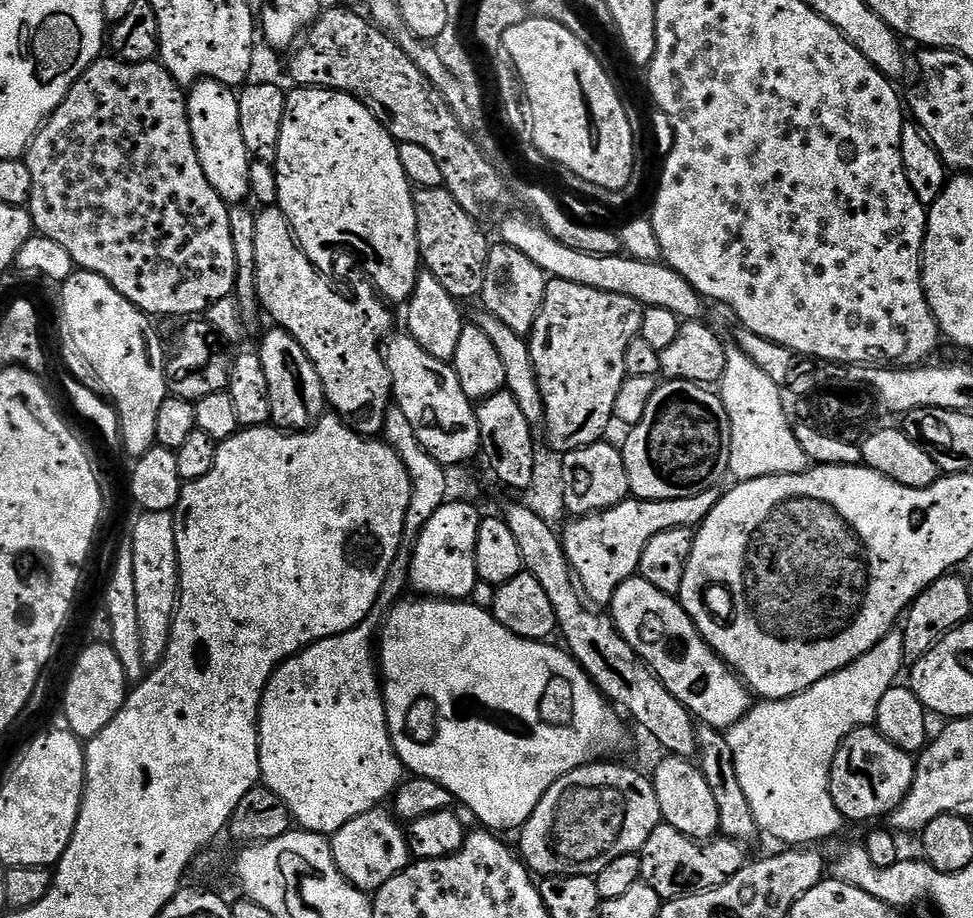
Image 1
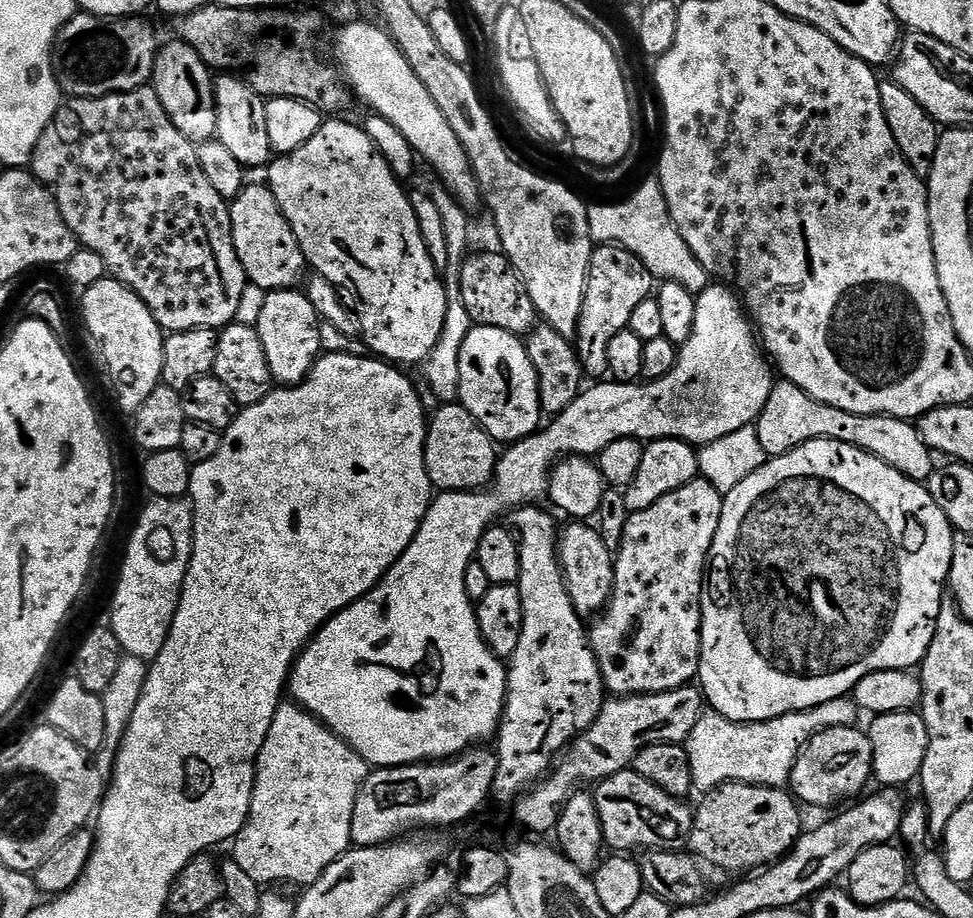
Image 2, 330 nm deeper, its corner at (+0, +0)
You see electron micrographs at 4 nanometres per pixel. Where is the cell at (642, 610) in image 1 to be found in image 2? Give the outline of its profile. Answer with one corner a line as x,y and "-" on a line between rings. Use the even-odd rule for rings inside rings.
584,522
569,523
569,528
559,533
558,555
564,585
572,604
581,618
592,618
608,607
614,586
614,552
602,542
595,527

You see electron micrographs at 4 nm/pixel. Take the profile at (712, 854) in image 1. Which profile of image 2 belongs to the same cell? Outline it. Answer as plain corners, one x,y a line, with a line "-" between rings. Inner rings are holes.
719,784
701,800
704,801
700,805
695,805
692,833
686,844
692,847
693,857
724,872
748,874
771,866
785,856
802,835
800,804
791,791
784,788
763,788
760,784

